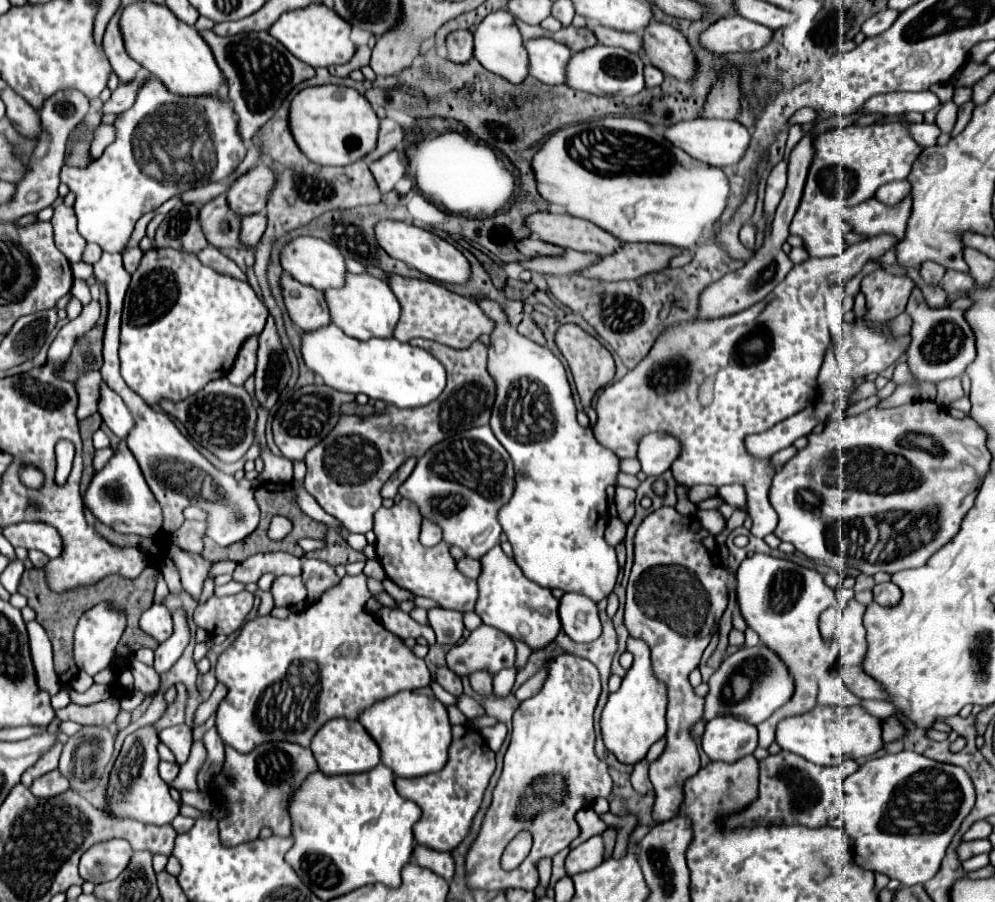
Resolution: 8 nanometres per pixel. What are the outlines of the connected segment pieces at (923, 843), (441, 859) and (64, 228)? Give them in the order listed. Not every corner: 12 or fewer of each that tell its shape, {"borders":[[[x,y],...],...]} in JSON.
{"borders":[[[907,750],[845,778],[853,864],[937,874],[975,804],[965,770]],[[415,846],[413,862],[451,880],[449,852]],[[65,204],[51,218],[55,244],[69,262],[79,262],[87,242],[77,216]]]}

